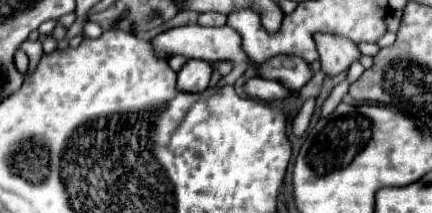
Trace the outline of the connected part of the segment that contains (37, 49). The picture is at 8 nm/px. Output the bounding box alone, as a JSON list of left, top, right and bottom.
[19,40,43,72]

